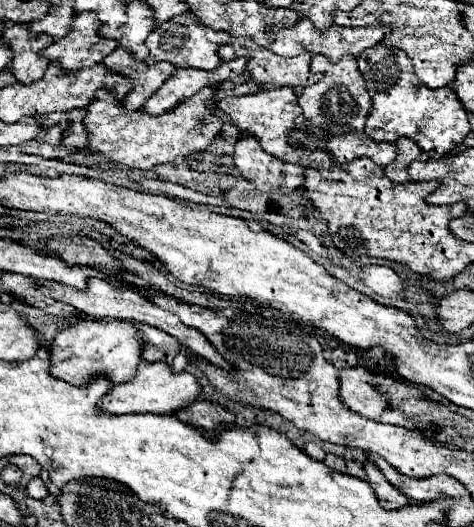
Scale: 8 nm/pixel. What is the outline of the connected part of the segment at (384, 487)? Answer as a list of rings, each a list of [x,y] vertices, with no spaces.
[[[365,458],[363,460],[363,468],[367,472],[367,478],[369,478],[369,484],[373,486],[375,494],[377,494],[377,500],[379,504],[385,508],[385,510],[399,510],[403,506],[409,504],[407,496],[403,496],[399,490],[395,490],[383,476],[383,472],[369,460]]]

